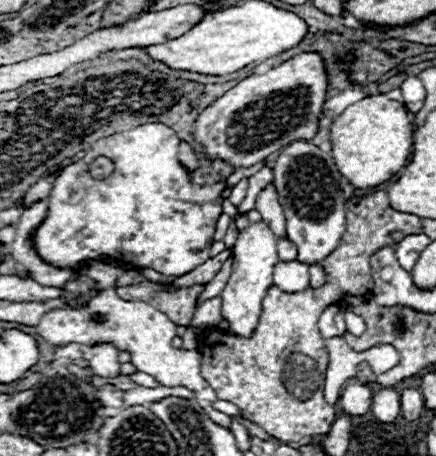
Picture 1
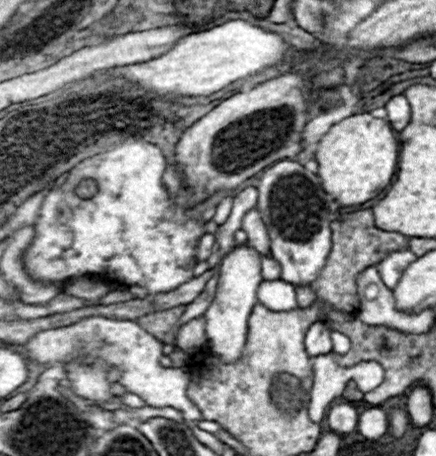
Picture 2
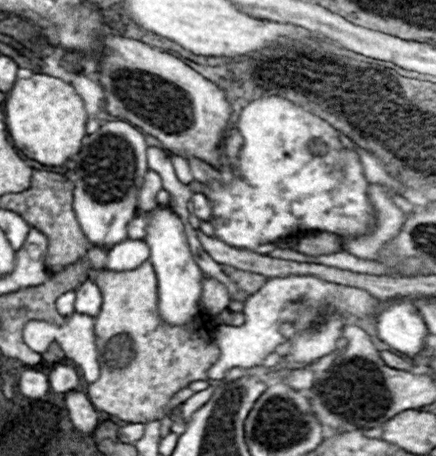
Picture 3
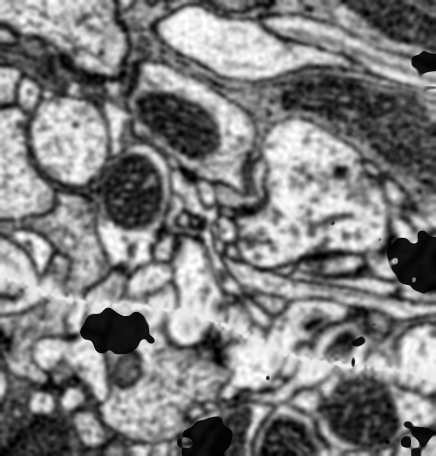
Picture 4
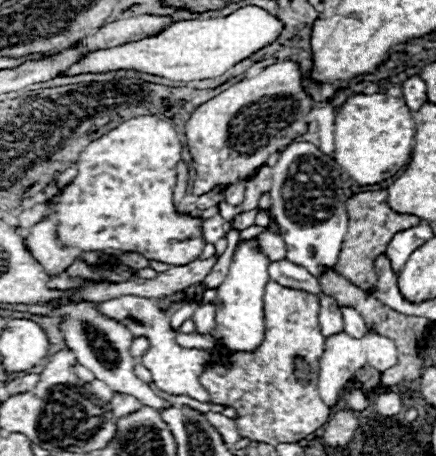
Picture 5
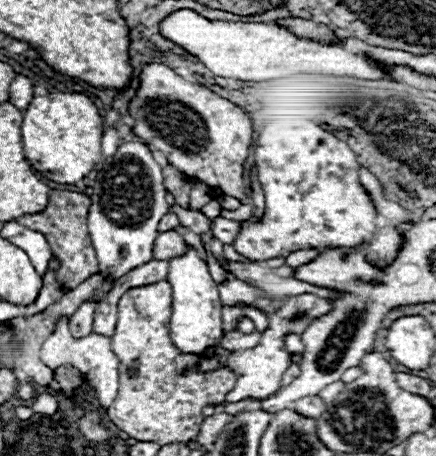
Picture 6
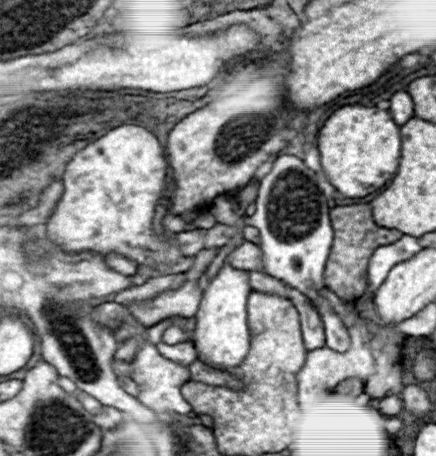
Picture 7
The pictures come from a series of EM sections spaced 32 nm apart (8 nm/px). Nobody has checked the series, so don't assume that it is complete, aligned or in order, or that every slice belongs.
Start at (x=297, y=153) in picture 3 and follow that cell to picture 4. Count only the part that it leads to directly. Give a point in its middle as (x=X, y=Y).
(x=320, y=202)

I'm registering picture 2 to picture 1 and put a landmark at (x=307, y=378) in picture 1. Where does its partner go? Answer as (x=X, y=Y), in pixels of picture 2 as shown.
(x=293, y=397)

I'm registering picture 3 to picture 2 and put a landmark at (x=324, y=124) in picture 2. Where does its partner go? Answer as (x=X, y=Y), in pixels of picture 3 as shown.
(x=79, y=84)

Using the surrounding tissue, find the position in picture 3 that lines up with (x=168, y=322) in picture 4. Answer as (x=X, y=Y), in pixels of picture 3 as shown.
(x=158, y=305)

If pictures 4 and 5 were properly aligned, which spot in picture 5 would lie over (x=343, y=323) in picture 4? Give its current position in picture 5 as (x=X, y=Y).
(x=99, y=321)

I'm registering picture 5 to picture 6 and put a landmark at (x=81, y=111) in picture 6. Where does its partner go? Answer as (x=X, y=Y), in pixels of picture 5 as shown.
(x=354, y=111)

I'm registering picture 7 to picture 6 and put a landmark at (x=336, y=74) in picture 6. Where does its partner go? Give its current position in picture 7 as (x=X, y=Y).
(x=86, y=83)

